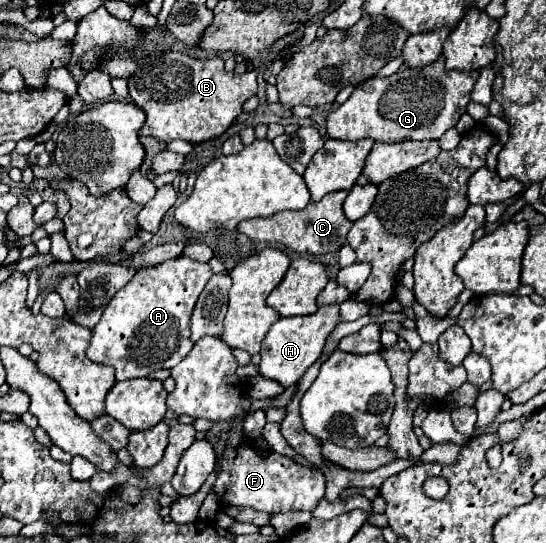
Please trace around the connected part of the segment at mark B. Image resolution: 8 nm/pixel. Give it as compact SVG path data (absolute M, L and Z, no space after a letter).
M163 52L153 56L145 68L129 76L131 102L145 110L147 120L139 134L153 136L165 144L173 140L185 140L201 144L219 138L241 114L243 104L257 92L257 72L233 74L223 70L223 60L209 58L197 60L181 52Z

